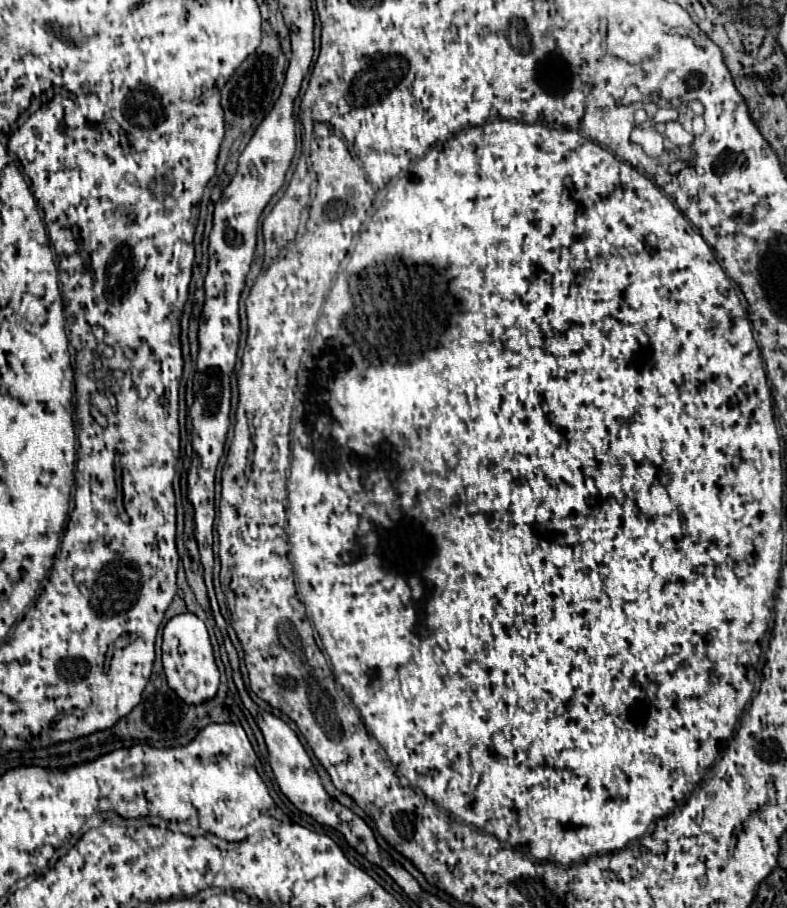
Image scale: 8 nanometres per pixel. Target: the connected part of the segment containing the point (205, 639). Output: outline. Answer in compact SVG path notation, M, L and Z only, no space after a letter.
M178 614L166 624L162 638L164 674L168 686L178 694L178 698L182 698L186 704L204 704L214 700L220 686L220 670L214 660L206 624L194 614Z

